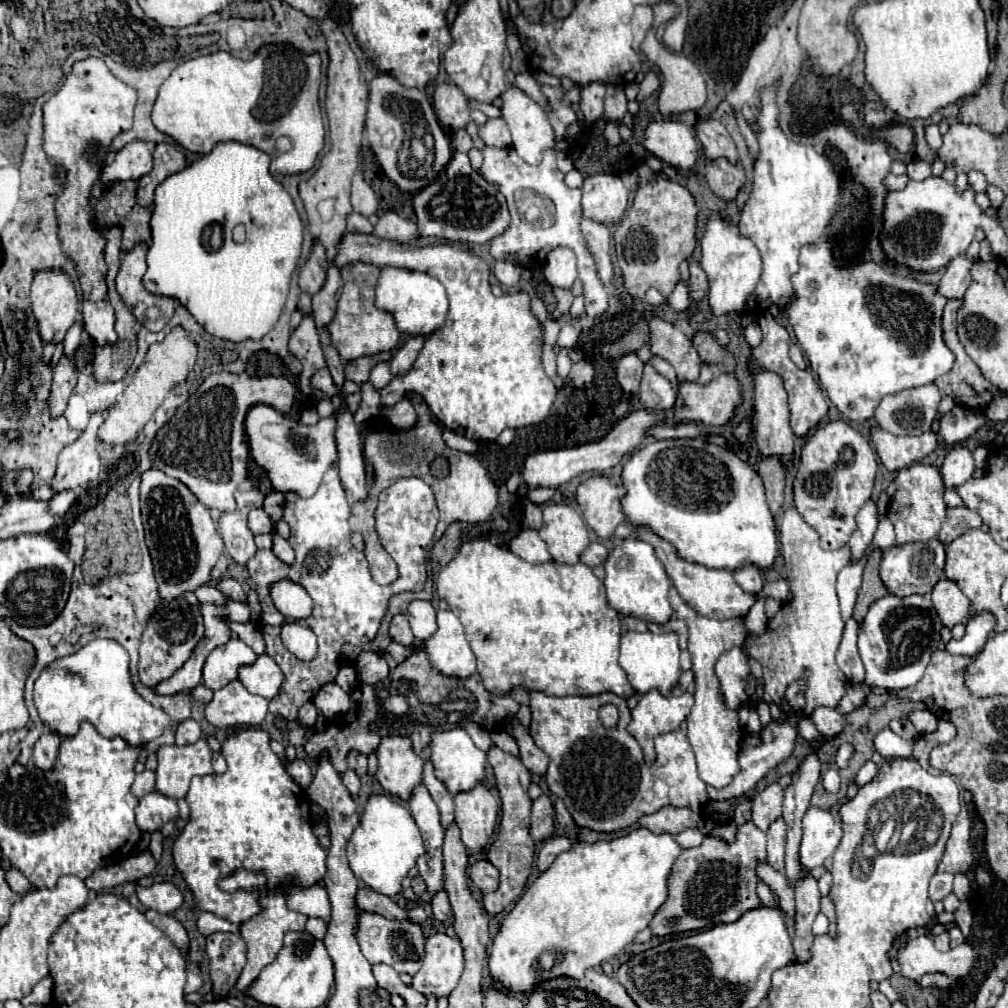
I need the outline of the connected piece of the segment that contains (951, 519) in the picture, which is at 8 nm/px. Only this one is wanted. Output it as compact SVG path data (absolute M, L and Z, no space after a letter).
M953 507L947 511L943 529L939 533L939 539L949 545L953 539L957 539L959 535L963 535L967 529L977 529L981 527L983 521L979 517L979 513L967 509L967 507Z

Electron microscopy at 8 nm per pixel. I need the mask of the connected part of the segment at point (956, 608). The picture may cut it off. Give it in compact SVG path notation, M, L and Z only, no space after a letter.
M941 579L933 591L931 601L935 605L935 611L945 627L953 627L957 623L963 623L963 619L969 617L969 599L961 593L957 583L949 579Z

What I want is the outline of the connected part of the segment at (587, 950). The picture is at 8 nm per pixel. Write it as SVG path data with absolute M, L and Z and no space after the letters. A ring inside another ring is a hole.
M645 827L609 841L577 841L569 851L557 855L553 865L531 883L515 909L505 917L489 953L489 971L493 979L509 991L527 993L535 983L559 975L581 979L587 969L617 957L633 943L635 935L651 923L657 909L667 901L667 879L681 853L683 849L675 841L675 835L655 835ZM543 951L553 951L557 955L557 961L549 971L537 965Z

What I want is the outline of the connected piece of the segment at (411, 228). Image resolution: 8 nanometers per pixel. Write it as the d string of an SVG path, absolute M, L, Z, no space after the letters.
M389 211L379 217L379 223L373 227L373 235L379 239L409 243L417 237L417 225L405 217L399 217L397 213Z

